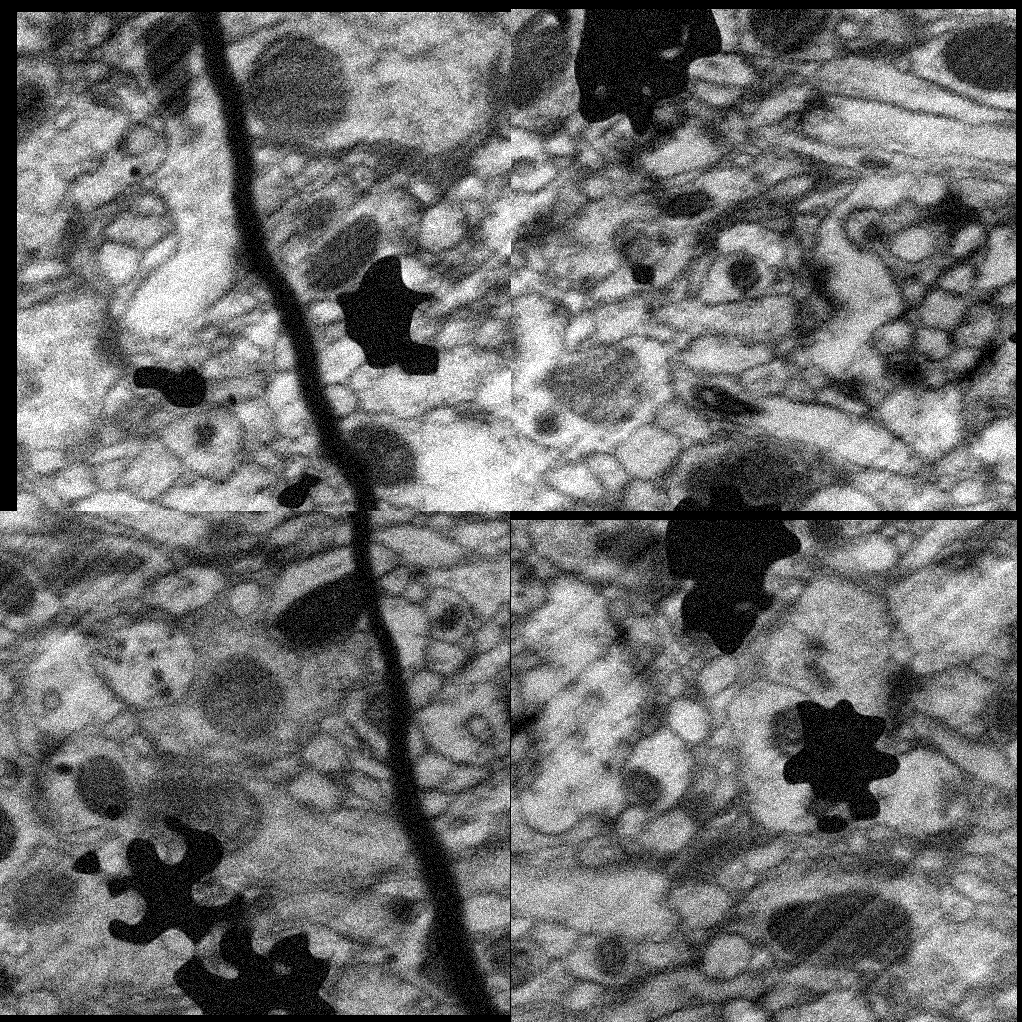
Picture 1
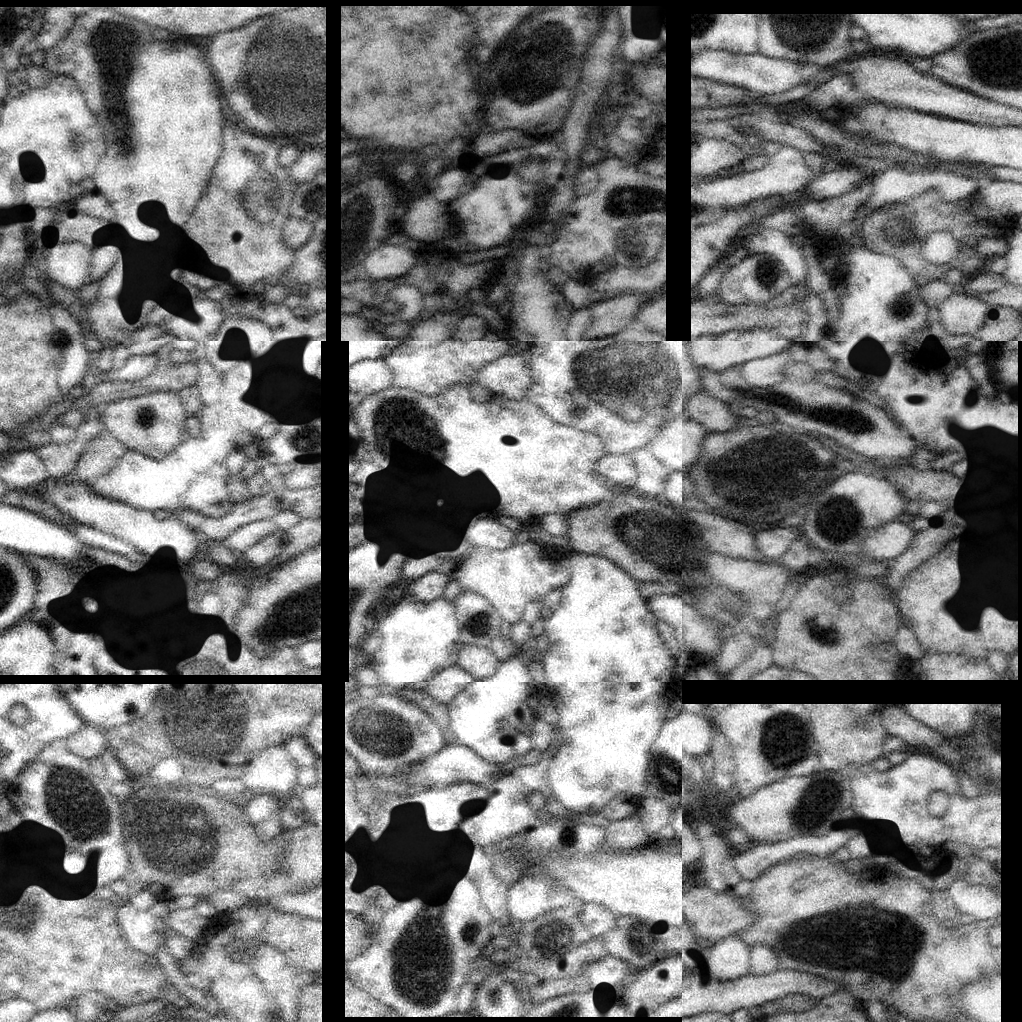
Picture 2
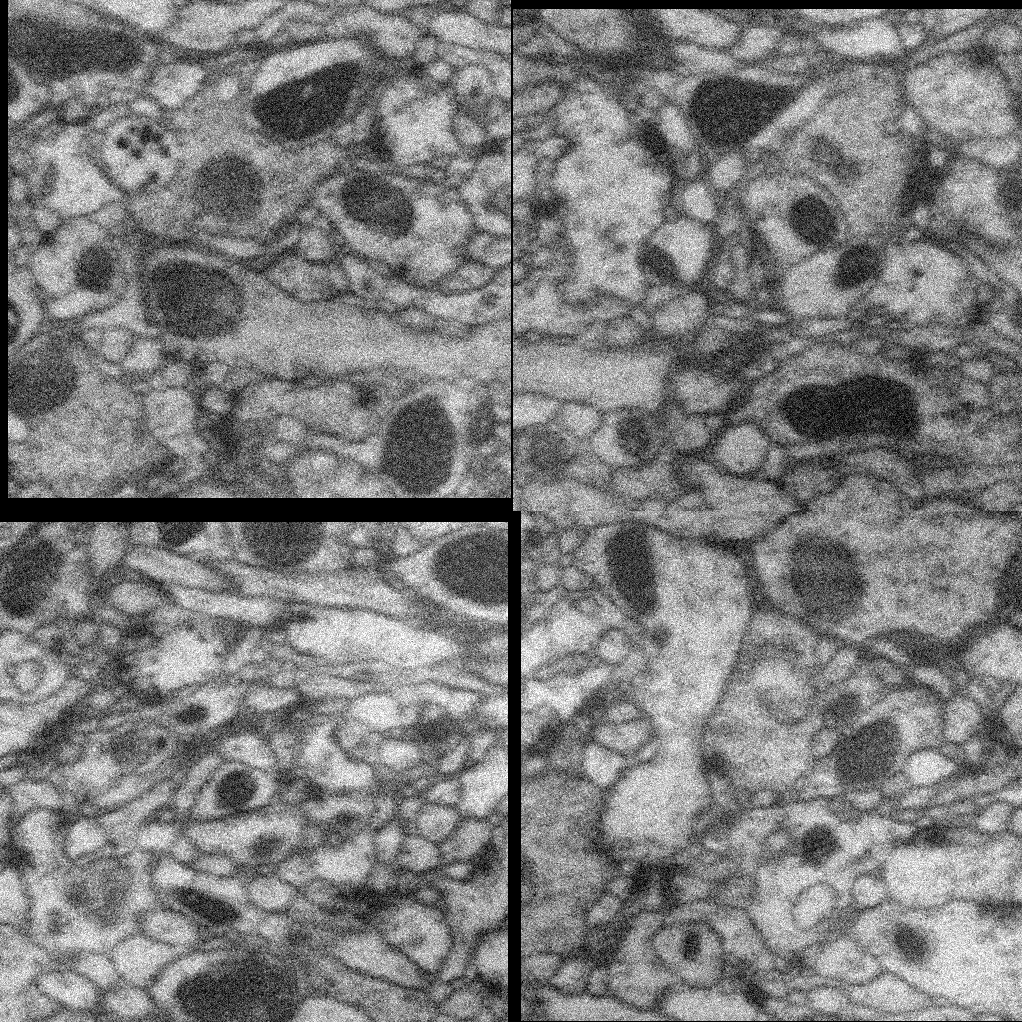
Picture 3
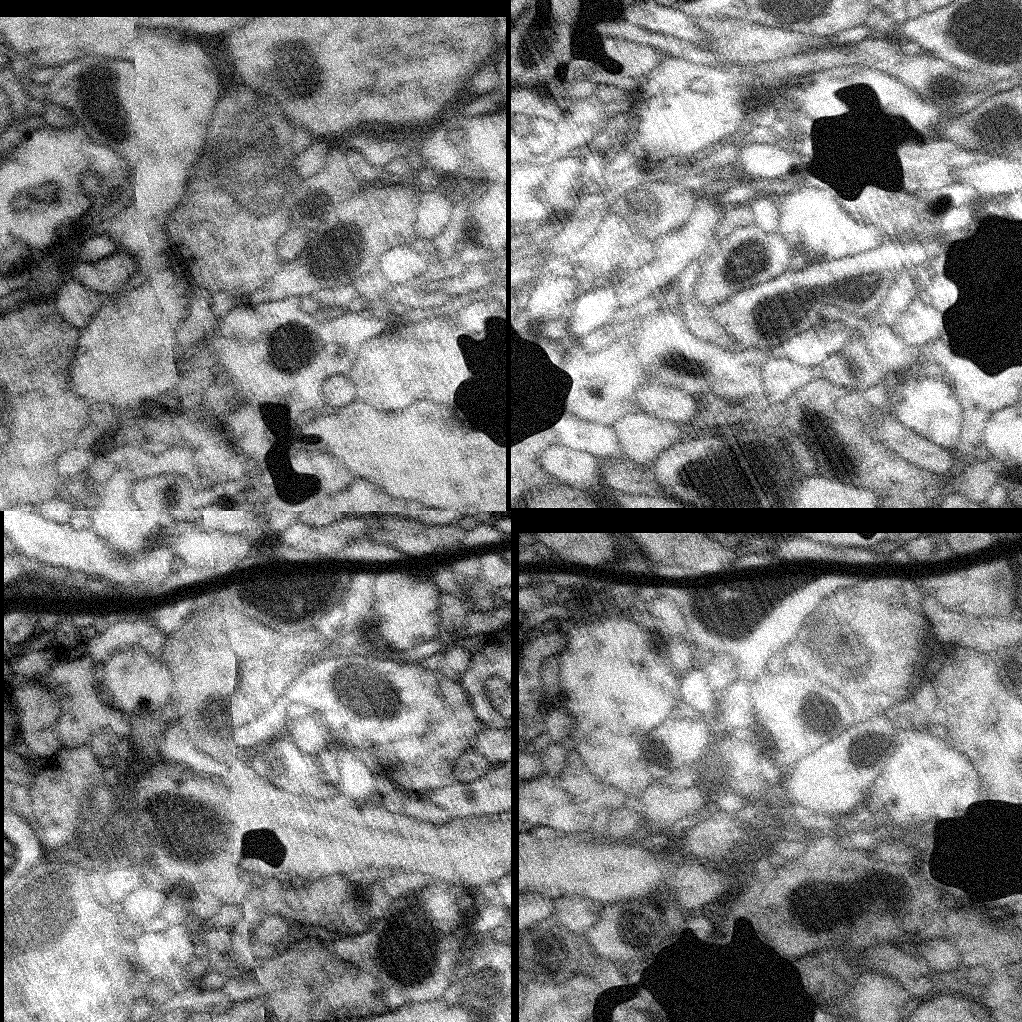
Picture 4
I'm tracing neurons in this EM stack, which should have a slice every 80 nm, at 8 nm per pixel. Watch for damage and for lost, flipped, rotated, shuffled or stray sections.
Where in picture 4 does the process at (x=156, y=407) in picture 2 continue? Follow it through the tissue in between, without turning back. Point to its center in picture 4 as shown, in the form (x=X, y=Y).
(x=173, y=504)

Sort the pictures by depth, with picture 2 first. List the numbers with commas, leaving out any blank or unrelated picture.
2, 1, 3, 4

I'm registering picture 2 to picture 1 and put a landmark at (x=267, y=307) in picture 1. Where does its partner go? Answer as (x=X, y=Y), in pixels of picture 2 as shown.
(x=205, y=310)

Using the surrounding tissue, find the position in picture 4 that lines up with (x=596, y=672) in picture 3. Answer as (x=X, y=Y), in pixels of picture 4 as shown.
(x=73, y=206)

